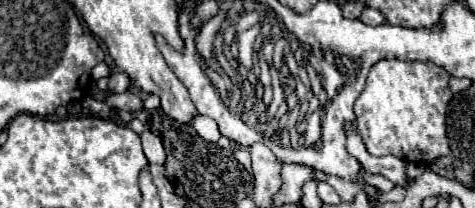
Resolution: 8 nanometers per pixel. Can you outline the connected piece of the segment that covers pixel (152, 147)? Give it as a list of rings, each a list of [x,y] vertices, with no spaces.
[[[144,130],[144,132],[140,134],[140,138],[142,138],[142,148],[144,148],[146,158],[148,158],[152,164],[164,164],[166,154],[164,154],[162,140],[160,140],[156,134],[152,134],[150,130]]]

